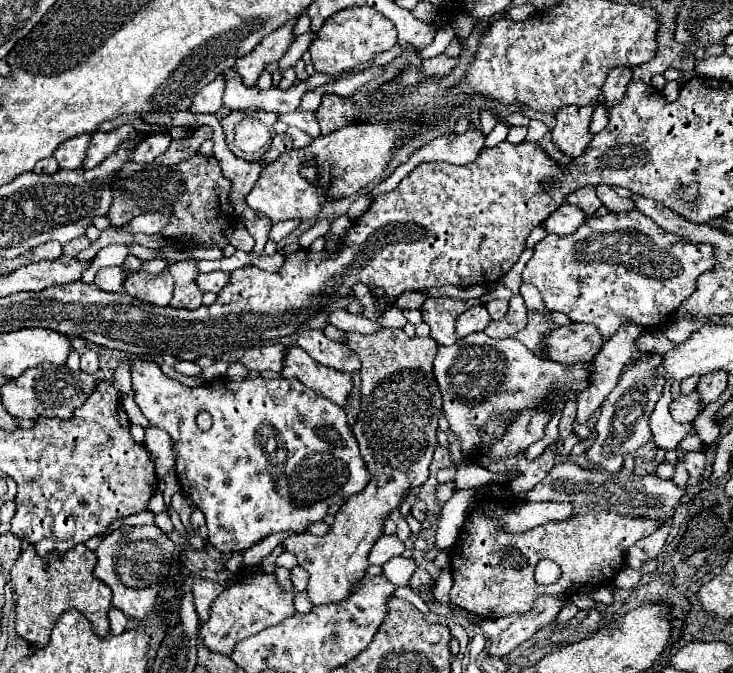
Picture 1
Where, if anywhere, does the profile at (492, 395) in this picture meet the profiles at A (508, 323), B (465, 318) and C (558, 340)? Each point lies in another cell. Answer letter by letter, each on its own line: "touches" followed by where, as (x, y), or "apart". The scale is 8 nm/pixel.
A: touches (496, 338)
B: touches (470, 333)
C: touches (562, 363)

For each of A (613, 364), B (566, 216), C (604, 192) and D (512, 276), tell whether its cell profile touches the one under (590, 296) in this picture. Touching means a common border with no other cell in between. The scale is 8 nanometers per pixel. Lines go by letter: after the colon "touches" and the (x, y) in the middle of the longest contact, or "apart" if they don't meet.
A: touches (623, 327)
B: touches (568, 235)
C: touches (622, 211)
D: touches (526, 264)

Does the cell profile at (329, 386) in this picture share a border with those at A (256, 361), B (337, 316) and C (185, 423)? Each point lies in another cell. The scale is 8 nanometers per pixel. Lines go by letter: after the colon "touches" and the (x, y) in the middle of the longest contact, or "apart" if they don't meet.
A: touches (283, 360)
B: apart
C: touches (314, 390)

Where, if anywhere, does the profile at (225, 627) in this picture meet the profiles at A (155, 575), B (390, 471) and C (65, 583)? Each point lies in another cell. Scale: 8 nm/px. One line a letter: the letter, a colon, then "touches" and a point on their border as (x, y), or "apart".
A: apart
B: touches (308, 574)
C: apart

